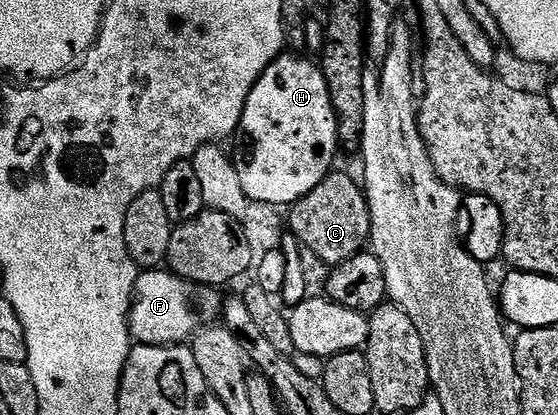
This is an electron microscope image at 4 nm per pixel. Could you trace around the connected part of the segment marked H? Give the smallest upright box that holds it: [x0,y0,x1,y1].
[233,52,340,208]

